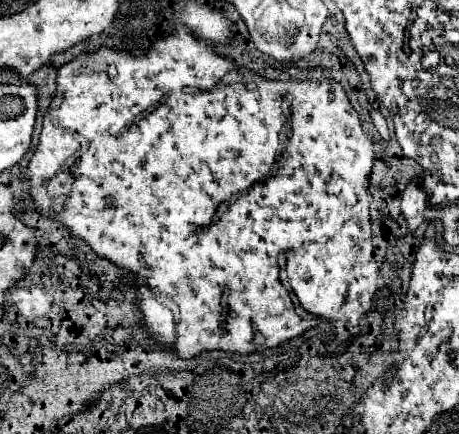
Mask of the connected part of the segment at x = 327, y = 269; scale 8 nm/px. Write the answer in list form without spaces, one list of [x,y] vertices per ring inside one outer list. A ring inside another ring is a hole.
[[[176,29],[176,31],[172,31],[170,35],[166,35],[164,39],[156,39],[154,45],[156,45],[156,47],[152,47],[148,53],[144,53],[144,55],[140,55],[140,57],[134,57],[134,55],[130,55],[130,53],[114,51],[114,49],[106,49],[106,47],[104,47],[104,49],[100,49],[100,51],[96,51],[96,53],[76,57],[74,61],[66,63],[66,65],[62,67],[62,71],[58,71],[58,79],[56,79],[58,91],[56,91],[56,97],[54,97],[48,113],[44,115],[44,127],[42,127],[42,133],[40,133],[40,143],[38,143],[36,153],[34,153],[34,157],[30,159],[30,165],[28,165],[28,177],[30,177],[30,181],[32,181],[32,197],[34,197],[36,209],[38,209],[40,213],[44,213],[46,217],[56,217],[56,219],[58,219],[62,225],[66,225],[74,235],[86,239],[86,243],[92,247],[94,253],[110,259],[110,261],[116,263],[116,265],[122,265],[122,267],[138,273],[138,285],[140,285],[138,307],[140,307],[142,313],[144,313],[144,319],[146,319],[146,325],[148,325],[148,333],[154,335],[154,341],[156,341],[158,345],[178,351],[180,357],[194,357],[194,355],[200,353],[200,351],[214,349],[214,343],[222,343],[222,349],[226,349],[226,351],[240,351],[240,353],[250,353],[252,349],[254,349],[254,351],[264,351],[266,347],[278,347],[280,343],[284,343],[284,341],[288,341],[288,339],[292,339],[292,337],[296,337],[296,335],[300,335],[300,333],[304,333],[306,329],[312,327],[312,321],[302,319],[300,315],[296,315],[294,303],[292,303],[286,287],[282,285],[280,267],[278,267],[278,255],[280,255],[282,249],[290,249],[290,251],[288,251],[288,263],[286,263],[286,275],[288,275],[288,281],[290,281],[294,293],[298,295],[304,311],[308,311],[308,313],[314,315],[314,317],[324,317],[324,319],[340,319],[340,317],[344,317],[344,319],[358,319],[358,317],[366,315],[366,313],[370,311],[372,297],[374,297],[376,289],[380,287],[380,277],[378,277],[378,275],[370,275],[370,271],[366,271],[366,269],[370,267],[370,263],[374,261],[374,259],[366,259],[366,257],[372,257],[372,253],[370,253],[372,245],[370,245],[370,211],[368,211],[370,191],[368,191],[368,185],[370,185],[370,171],[372,171],[372,161],[374,161],[374,149],[372,149],[372,141],[362,133],[362,125],[360,125],[358,113],[352,109],[352,105],[350,105],[344,89],[342,89],[338,83],[326,83],[326,81],[324,81],[324,83],[314,83],[314,81],[286,81],[286,83],[284,83],[284,81],[266,81],[266,79],[262,79],[262,77],[256,77],[256,75],[250,73],[250,71],[242,71],[246,77],[236,77],[236,79],[232,79],[232,81],[236,81],[236,83],[224,85],[224,83],[222,83],[224,77],[232,75],[232,61],[228,61],[228,59],[220,57],[218,53],[214,53],[214,47],[212,47],[210,43],[202,43],[200,39],[194,39],[186,29]],[[283,131],[287,134],[288,139],[290,139],[290,143],[288,143],[286,151],[280,155],[280,133]],[[238,193],[242,193],[242,195],[240,195],[234,203],[230,203],[230,207],[218,217],[216,223],[212,223],[212,217],[218,213],[218,209],[220,209],[222,205],[226,205],[226,203],[228,203],[234,195],[238,195]],[[360,247],[364,247],[364,281],[358,277],[360,273],[356,273],[356,263],[360,261],[360,257],[358,257]],[[225,292],[227,292],[228,297],[228,315],[226,315],[225,322],[223,323],[224,331],[230,331],[230,339],[222,339],[222,333],[224,333],[224,331],[222,331],[223,309],[221,303],[222,296]]]

